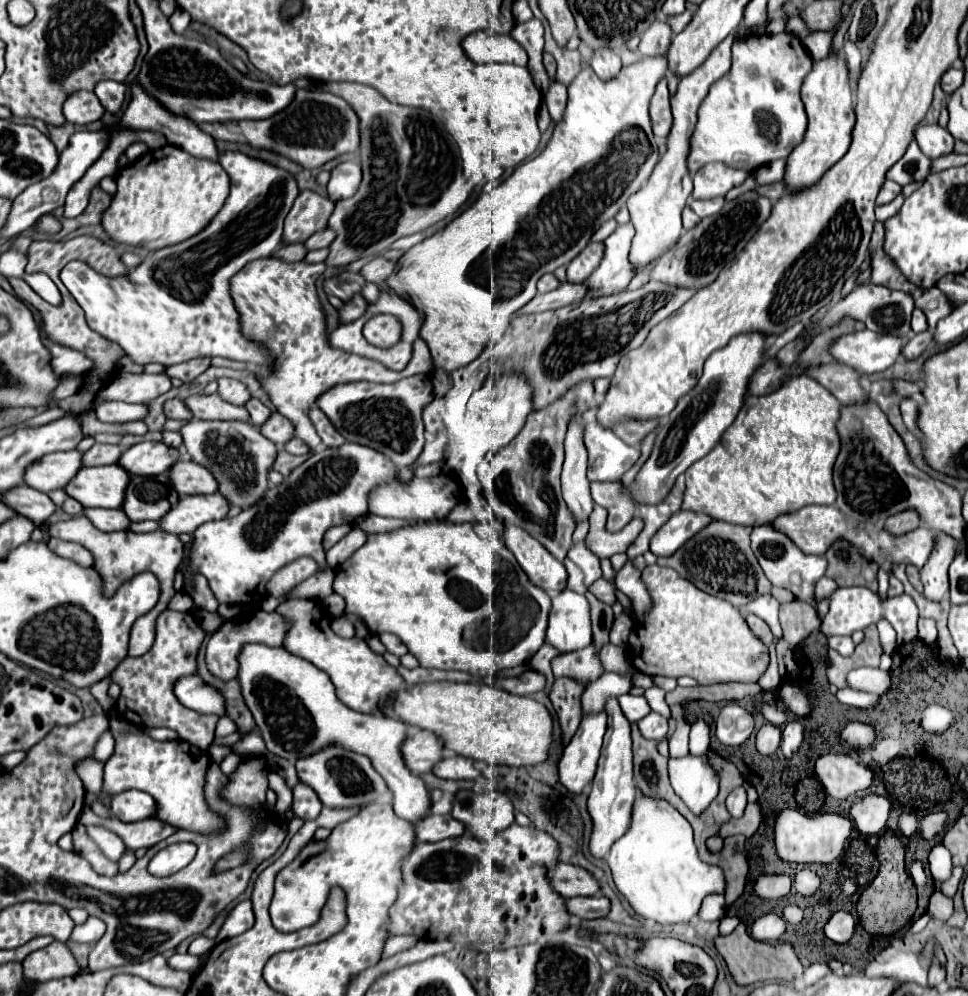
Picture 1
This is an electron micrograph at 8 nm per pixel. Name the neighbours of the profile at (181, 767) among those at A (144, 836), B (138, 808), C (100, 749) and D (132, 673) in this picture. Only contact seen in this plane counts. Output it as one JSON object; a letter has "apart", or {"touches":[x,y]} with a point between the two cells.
{"A":{"touches":[166,823]},"B":{"touches":[140,791]},"C":{"touches":[113,745]},"D":{"touches":[128,721]}}

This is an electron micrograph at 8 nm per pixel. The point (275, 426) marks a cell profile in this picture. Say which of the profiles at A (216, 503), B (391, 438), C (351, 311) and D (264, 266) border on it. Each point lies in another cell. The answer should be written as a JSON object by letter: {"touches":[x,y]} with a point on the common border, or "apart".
{"A":"apart","B":"apart","C":"apart","D":{"touches":[286,419]}}

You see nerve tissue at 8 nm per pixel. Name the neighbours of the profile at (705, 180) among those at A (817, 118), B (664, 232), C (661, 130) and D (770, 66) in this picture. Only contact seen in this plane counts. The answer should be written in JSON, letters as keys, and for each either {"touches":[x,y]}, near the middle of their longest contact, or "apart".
{"A":"apart","B":{"touches":[693,186]},"C":"apart","D":{"touches":[724,163]}}

